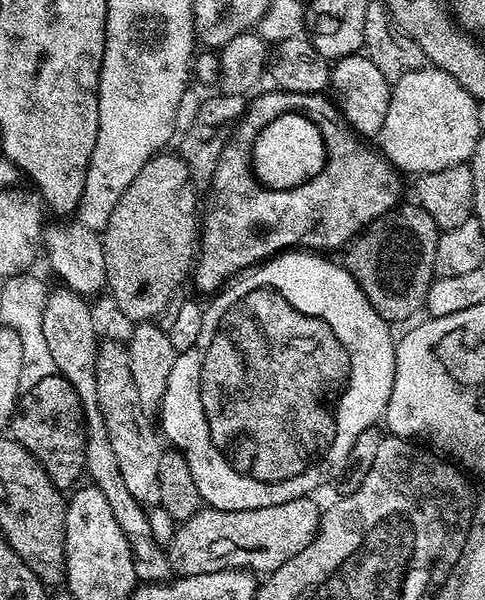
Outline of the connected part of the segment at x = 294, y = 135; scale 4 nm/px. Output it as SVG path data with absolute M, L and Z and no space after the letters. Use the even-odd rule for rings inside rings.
M287 111L281 117L269 121L269 125L265 125L257 137L251 154L251 168L263 186L274 191L288 191L317 177L317 173L323 171L326 160L327 150L321 129L309 121L307 114Z

